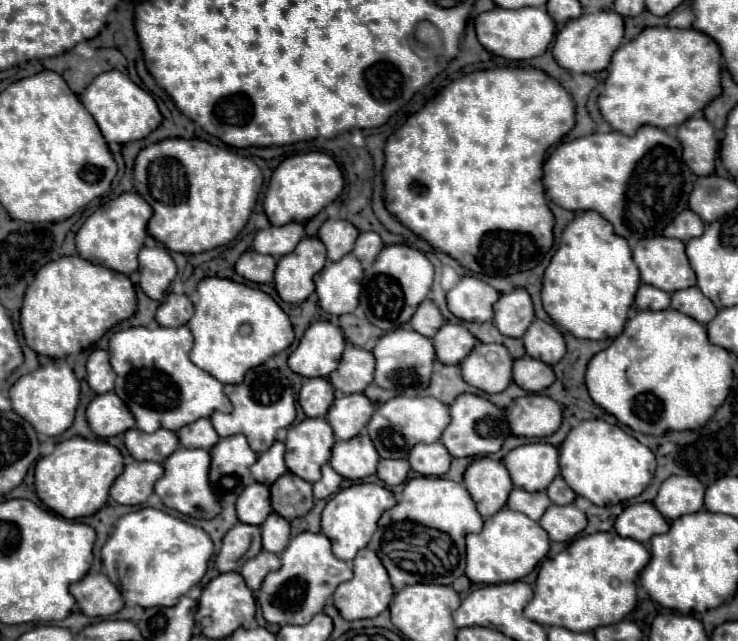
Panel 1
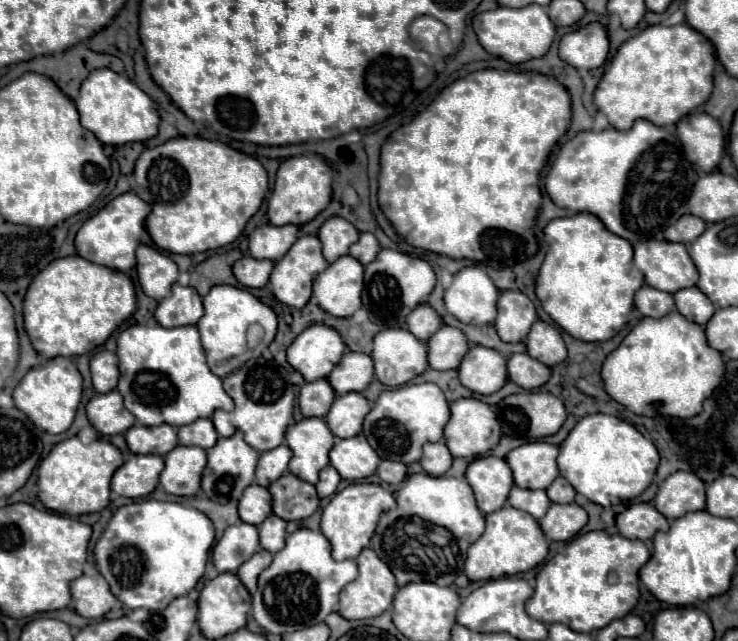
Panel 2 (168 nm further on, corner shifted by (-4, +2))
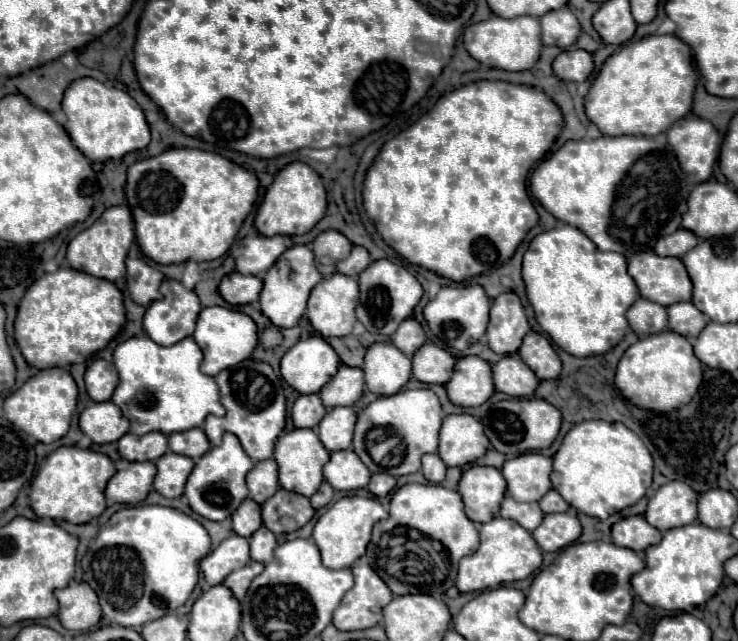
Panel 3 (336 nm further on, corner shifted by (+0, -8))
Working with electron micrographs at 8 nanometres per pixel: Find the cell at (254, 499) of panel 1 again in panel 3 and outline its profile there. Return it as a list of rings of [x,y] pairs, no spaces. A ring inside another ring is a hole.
[[[251,498],[241,502],[241,506],[233,514],[233,530],[239,536],[249,538],[261,524],[263,524],[263,520],[261,520],[261,506],[257,502],[253,502]]]

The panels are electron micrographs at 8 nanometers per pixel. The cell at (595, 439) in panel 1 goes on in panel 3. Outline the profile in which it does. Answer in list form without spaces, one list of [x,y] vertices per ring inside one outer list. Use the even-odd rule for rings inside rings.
[[[585,420],[575,424],[557,454],[553,456],[553,472],[551,472],[551,482],[553,488],[569,502],[575,506],[579,512],[595,518],[608,518],[610,515],[621,512],[627,506],[633,506],[637,500],[641,500],[651,486],[653,477],[653,458],[641,438],[631,432],[627,426],[621,422],[605,422],[605,420]]]

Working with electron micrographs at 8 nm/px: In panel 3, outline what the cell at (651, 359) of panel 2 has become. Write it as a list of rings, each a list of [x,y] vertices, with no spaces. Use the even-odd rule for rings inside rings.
[[[673,330],[639,338],[625,350],[615,372],[615,386],[621,394],[633,406],[653,412],[673,412],[689,404],[695,398],[701,380],[703,364],[695,358],[691,342]]]

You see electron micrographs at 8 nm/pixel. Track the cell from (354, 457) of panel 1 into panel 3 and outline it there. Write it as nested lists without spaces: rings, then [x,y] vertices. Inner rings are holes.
[[[353,448],[331,452],[331,460],[325,464],[323,474],[335,490],[343,492],[365,488],[371,480],[371,470],[359,460]]]

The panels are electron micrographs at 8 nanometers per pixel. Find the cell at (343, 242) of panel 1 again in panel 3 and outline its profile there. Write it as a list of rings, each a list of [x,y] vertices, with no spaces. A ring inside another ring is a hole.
[[[337,230],[321,232],[313,242],[311,248],[315,252],[315,266],[321,274],[333,274],[339,260],[345,260],[353,248],[353,244]]]

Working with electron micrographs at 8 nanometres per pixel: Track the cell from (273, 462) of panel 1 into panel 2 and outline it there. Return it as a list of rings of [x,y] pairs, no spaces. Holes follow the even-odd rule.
[[[281,444],[269,452],[263,452],[259,456],[257,472],[255,472],[257,484],[261,484],[265,488],[269,484],[273,484],[273,480],[277,480],[279,476],[283,476],[287,472],[289,460],[291,460],[291,452],[289,452],[289,446],[285,446],[285,444]]]

